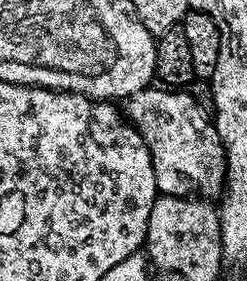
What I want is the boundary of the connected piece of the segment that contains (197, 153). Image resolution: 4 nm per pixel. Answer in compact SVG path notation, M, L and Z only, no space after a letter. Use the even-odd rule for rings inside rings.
M148 88L132 94L125 102L125 117L141 132L149 148L149 156L155 173L155 188L160 195L175 194L179 198L202 196L215 200L224 193L227 180L227 157L221 136L209 114L194 102L187 92L176 92L171 88Z

